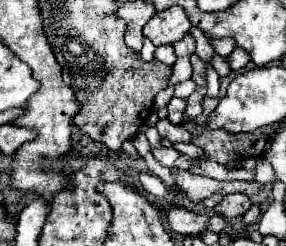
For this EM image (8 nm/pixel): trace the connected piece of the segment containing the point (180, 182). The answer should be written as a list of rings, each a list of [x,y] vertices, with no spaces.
[[[179,171],[179,175],[175,177],[175,183],[181,191],[187,193],[187,197],[191,201],[203,201],[205,197],[215,195],[215,193],[221,193],[221,195],[245,193],[251,197],[265,189],[265,185],[257,183],[257,181],[217,181],[217,179],[209,179],[209,177],[191,175],[189,171]]]

